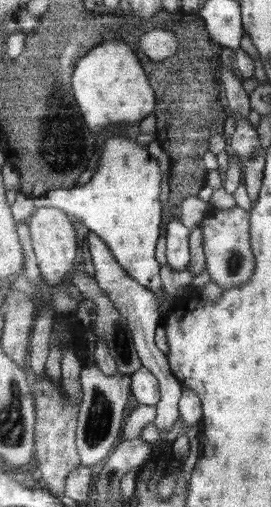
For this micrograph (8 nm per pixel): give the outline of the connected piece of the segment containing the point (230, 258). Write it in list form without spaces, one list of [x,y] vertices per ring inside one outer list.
[[[241,206],[230,209],[211,207],[200,228],[204,231],[204,253],[211,280],[223,291],[249,282],[255,272],[255,255],[251,252],[250,211]]]

